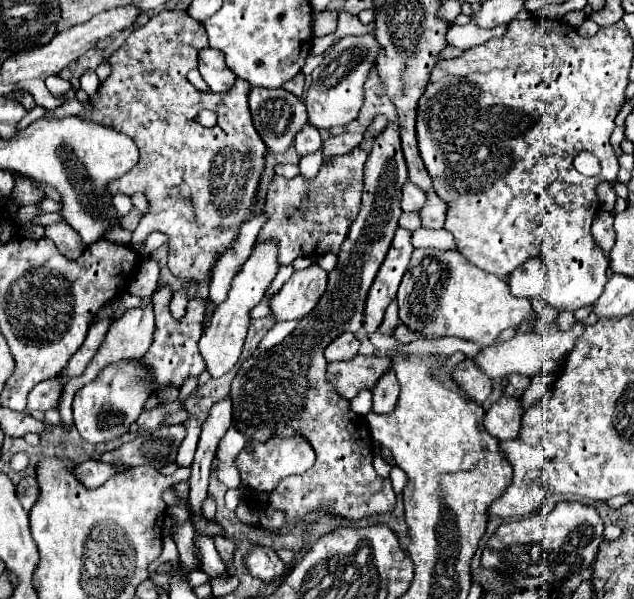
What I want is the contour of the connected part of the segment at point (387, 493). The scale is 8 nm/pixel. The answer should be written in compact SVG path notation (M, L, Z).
M388 125L376 139L374 147L370 151L370 157L364 167L363 189L361 196L360 213L350 225L348 237L342 243L342 249L338 251L338 263L336 269L328 273L328 287L326 293L320 297L318 305L314 311L304 317L294 333L286 337L280 345L274 349L266 351L256 351L250 359L246 359L236 373L230 389L230 399L232 399L232 425L246 437L246 443L264 443L270 439L270 435L276 437L302 437L306 439L314 453L316 453L316 463L308 473L296 475L296 477L286 477L280 481L280 485L272 493L242 493L242 499L248 497L248 501L262 509L262 507L272 507L276 511L282 511L286 515L286 523L294 525L298 521L306 521L306 517L314 511L322 511L334 517L342 517L348 521L360 521L360 519L370 519L382 513L390 513L396 505L396 493L392 489L390 477L380 477L374 467L372 467L372 457L374 457L374 443L366 425L366 419L356 415L350 409L348 401L342 401L326 385L326 359L324 359L324 349L326 345L336 339L338 335L350 331L356 333L362 327L362 313L364 313L364 301L366 293L376 277L376 271L380 269L386 251L392 243L392 237L398 229L398 219L400 219L400 195L402 195L402 185L408 179L406 173L406 161L402 157L402 147L398 145L398 127Z

